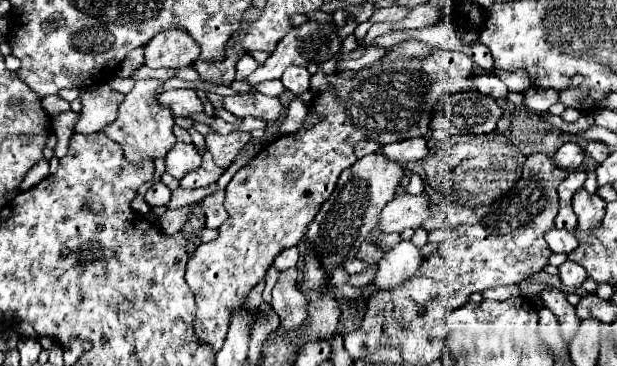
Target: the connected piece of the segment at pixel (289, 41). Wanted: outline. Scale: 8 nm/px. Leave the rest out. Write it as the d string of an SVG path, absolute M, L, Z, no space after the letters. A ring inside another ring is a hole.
M305 22L303 26L293 28L293 30L277 44L277 48L273 50L273 54L265 60L265 64L261 64L261 66L247 78L247 82L249 82L249 86L255 88L257 84L265 82L265 80L275 80L275 78L279 78L279 76L285 72L285 68L289 68L289 66L303 66L303 68L307 68L307 66L311 66L311 64L321 66L325 60L333 58L333 54L335 54L339 48L341 48L341 40L337 38L337 34L335 34L335 30L333 30L331 24Z

